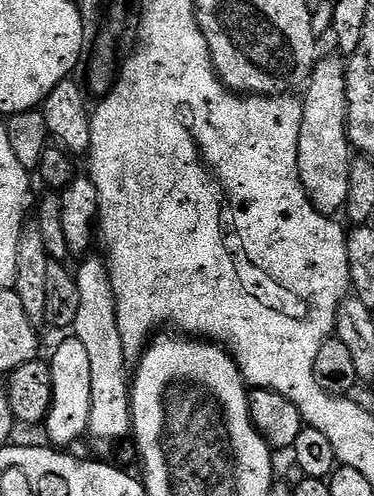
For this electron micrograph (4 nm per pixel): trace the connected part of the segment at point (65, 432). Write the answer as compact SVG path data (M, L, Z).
M69 335L66 341L61 341L54 351L53 357L49 361L49 370L53 380L53 402L49 408L49 414L45 416L43 430L50 437L52 444L57 447L73 447L81 436L89 433L89 420L91 419L91 368L90 356L87 355L87 349L83 347L77 336Z

